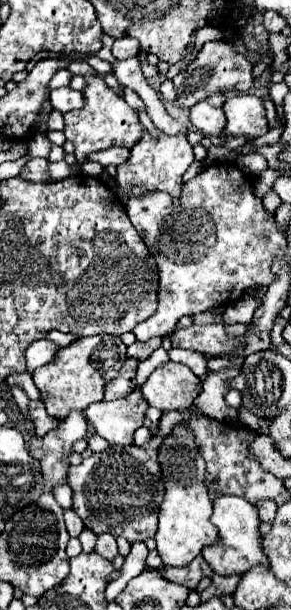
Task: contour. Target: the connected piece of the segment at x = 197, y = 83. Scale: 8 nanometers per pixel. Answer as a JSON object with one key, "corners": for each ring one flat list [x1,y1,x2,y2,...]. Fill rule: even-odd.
{"corners":[[211,40,203,44,203,50,197,54,197,58,189,64,187,70,179,72,173,76,173,84,179,92,177,106,181,108,191,108,193,104,205,100,207,96,223,90,237,90,237,92,247,92,253,86,253,66,251,62,235,50,231,42,225,40]]}

